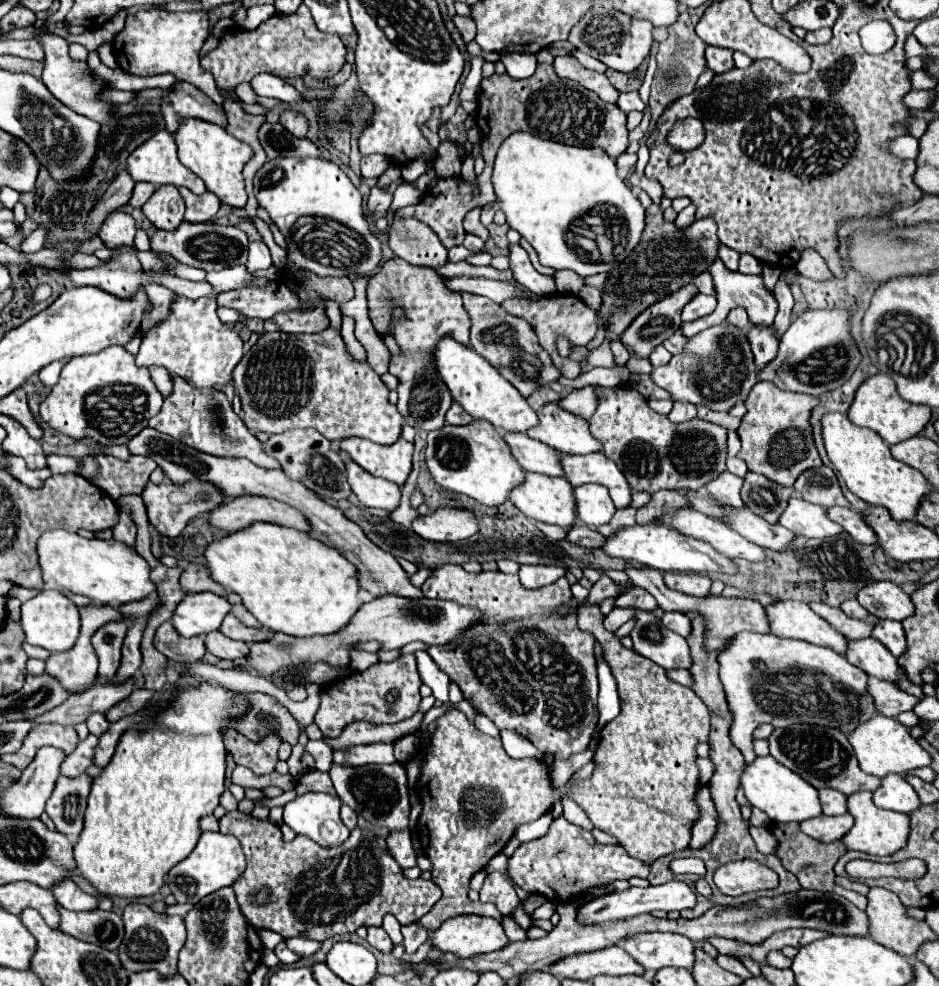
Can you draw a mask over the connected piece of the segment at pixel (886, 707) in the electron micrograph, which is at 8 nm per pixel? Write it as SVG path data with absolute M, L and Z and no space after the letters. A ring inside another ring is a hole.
M868 676L868 692L874 700L874 706L884 716L898 716L904 710L912 710L918 702L916 696L904 692L898 684L880 680L876 676Z

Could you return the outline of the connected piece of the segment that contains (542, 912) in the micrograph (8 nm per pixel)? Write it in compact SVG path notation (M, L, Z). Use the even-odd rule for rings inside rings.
M548 900L548 902L544 902L540 908L536 908L532 916L534 916L534 918L550 918L550 916L556 912L558 904L560 904L560 902L556 902L556 900Z

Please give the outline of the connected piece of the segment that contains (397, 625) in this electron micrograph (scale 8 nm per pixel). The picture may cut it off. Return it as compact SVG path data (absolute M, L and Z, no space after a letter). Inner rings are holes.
M388 594L388 596L380 596L380 598L374 598L372 602L362 604L358 608L358 612L354 614L354 618L346 624L346 628L342 628L336 634L298 638L298 636L282 634L282 632L272 632L272 638L268 638L264 642L248 644L250 654L246 656L244 664L240 664L234 670L258 674L258 676L274 682L278 688L290 690L292 680L286 680L280 676L280 672L284 668L302 666L302 664L316 664L316 662L324 662L332 668L342 668L342 666L350 664L350 652L370 640L378 642L382 646L382 650L396 650L396 648L402 648L404 644L414 642L414 640L420 640L428 646L430 644L444 644L444 642L452 642L452 638L456 638L456 634L460 634L460 630L466 630L472 622L478 622L478 620L480 620L478 610L458 606L454 602L430 600L430 598L402 598L402 596Z

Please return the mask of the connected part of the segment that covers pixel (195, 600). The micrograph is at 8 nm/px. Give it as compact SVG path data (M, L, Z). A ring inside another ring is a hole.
M212 592L186 594L172 614L172 624L180 636L200 636L220 628L224 614L230 612L230 602Z

